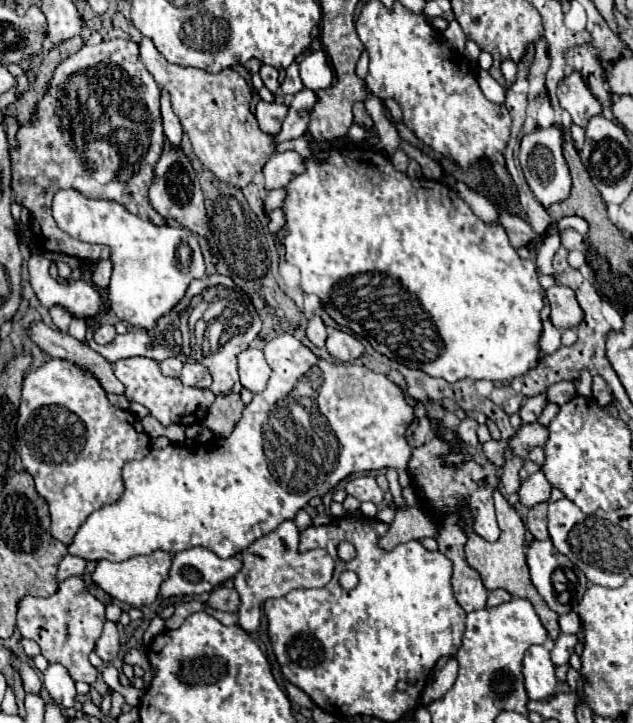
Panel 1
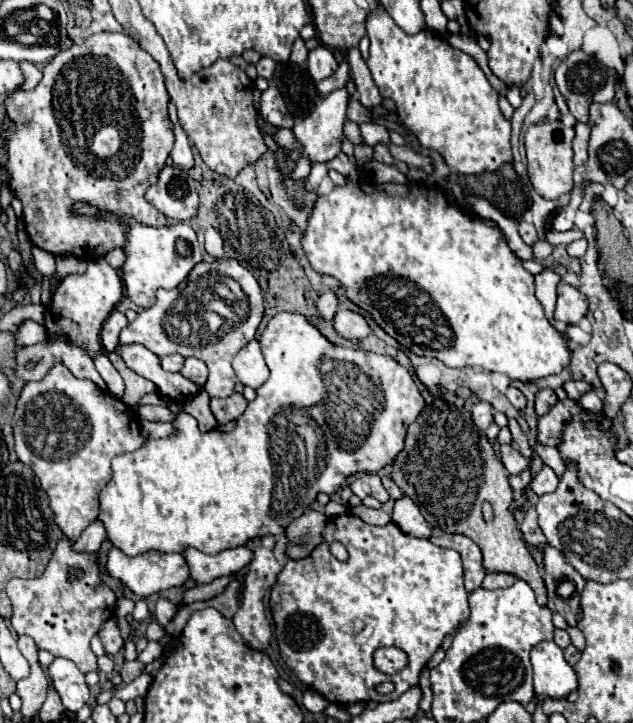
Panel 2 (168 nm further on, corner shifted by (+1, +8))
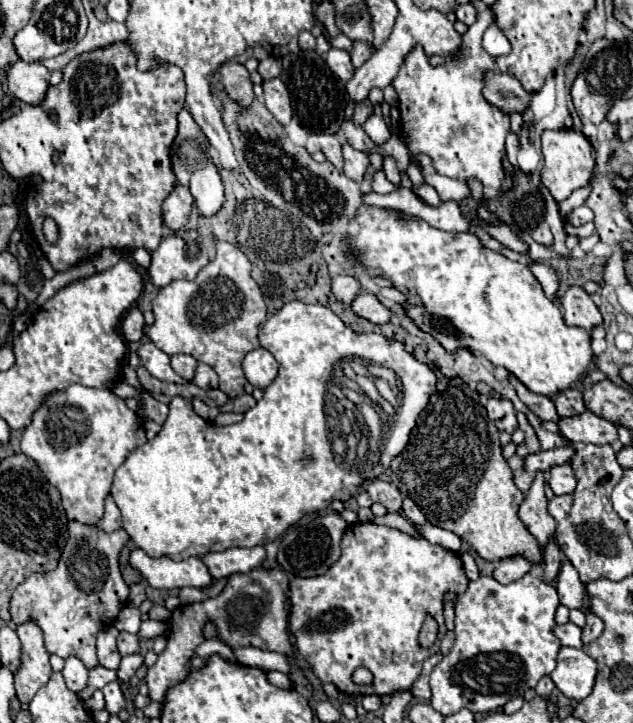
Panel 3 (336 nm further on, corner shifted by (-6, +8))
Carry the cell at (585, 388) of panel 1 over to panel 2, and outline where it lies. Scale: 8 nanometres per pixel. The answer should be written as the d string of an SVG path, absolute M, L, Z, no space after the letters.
M591 388L591 390L587 390L587 392L581 396L579 404L581 404L585 410L595 412L595 414L599 416L599 420L603 420L603 418L605 418L605 416L603 416L603 404L601 404L601 400L599 400L599 396L597 396L597 392L595 392L593 388Z

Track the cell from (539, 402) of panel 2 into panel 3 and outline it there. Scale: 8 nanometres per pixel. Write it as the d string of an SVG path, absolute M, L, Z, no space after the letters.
M570 388L568 392L560 392L560 396L554 398L554 406L562 418L564 416L578 416L578 414L586 412L582 390L578 390L578 388Z

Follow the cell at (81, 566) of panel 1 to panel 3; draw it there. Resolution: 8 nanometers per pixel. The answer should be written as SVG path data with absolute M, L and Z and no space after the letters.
M108 494L106 496L106 512L102 516L102 520L98 522L98 528L102 528L104 532L114 532L122 526L122 516L120 516L120 510L114 502L114 498Z

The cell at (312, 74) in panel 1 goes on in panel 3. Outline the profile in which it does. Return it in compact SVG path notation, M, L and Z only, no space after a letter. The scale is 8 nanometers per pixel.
M330 50L328 52L328 66L332 68L332 72L340 78L340 80L344 80L344 82L348 82L352 76L354 76L354 66L352 66L352 60L350 60L350 52L348 50Z

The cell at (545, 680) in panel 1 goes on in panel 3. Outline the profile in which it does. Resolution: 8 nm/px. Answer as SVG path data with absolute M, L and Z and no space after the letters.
M562 648L558 654L558 664L550 676L562 694L584 700L594 688L596 668L596 660L590 658L584 650Z

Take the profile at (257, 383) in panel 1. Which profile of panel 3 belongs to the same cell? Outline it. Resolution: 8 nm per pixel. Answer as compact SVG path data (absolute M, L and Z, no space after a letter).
M256 348L256 350L248 352L244 356L242 368L244 368L244 374L246 374L248 382L252 386L256 386L256 388L262 388L262 390L266 386L270 386L270 382L278 374L276 358L268 350L264 350L264 348Z

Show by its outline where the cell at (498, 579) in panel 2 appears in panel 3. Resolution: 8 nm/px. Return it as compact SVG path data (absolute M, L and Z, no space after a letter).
M510 556L502 558L494 570L494 578L500 584L510 584L514 580L520 580L524 574L528 574L532 564L524 556Z

